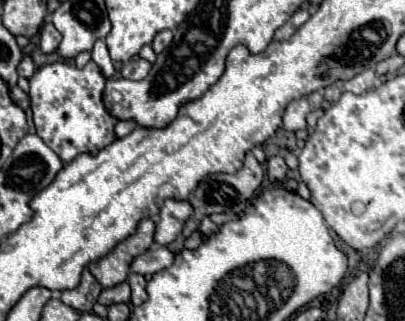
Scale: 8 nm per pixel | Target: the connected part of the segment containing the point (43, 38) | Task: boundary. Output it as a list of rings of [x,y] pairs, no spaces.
[[[46,19],[42,31],[40,31],[40,49],[42,53],[52,53],[58,45],[60,45],[60,33],[56,31],[56,27],[52,25],[50,19]]]

